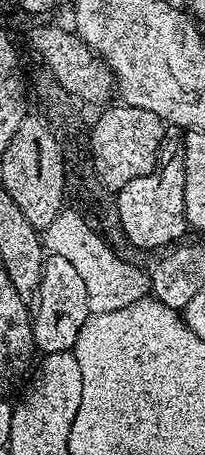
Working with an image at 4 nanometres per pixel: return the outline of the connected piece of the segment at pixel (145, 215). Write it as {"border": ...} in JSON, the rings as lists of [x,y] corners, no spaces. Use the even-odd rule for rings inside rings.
{"border":[[[175,158],[165,164],[156,167],[155,171],[141,178],[133,178],[133,182],[129,182],[117,192],[119,226],[122,235],[127,235],[139,248],[166,249],[182,241],[186,237],[183,235],[189,232],[185,200],[187,163],[182,158]]]}

